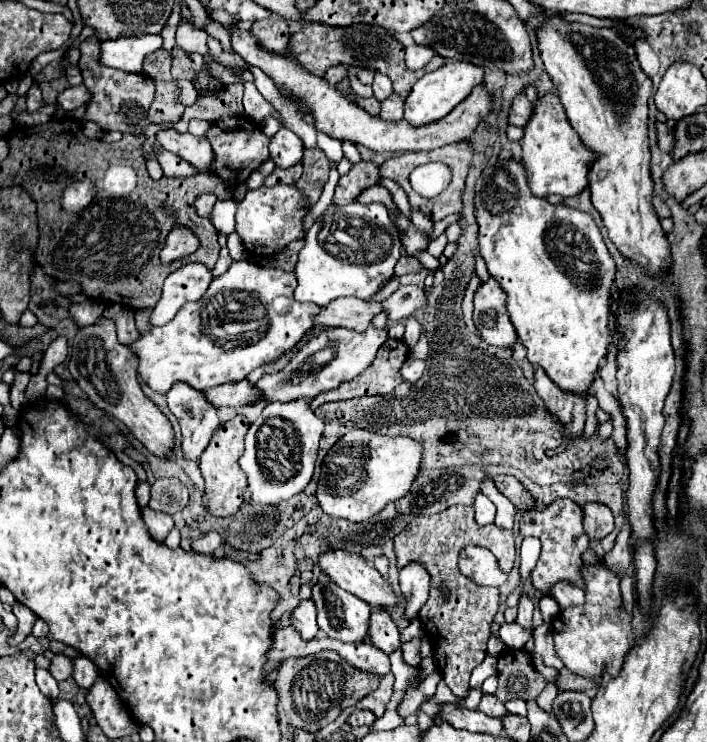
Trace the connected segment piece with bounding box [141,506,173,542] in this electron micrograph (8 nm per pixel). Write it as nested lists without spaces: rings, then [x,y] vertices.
[[[145,506],[145,508],[141,510],[141,514],[143,514],[143,520],[145,520],[149,532],[153,534],[153,538],[159,540],[159,542],[163,542],[165,536],[169,534],[169,530],[173,528],[173,520],[171,520],[171,516],[165,514],[165,512],[151,510],[149,506]]]

